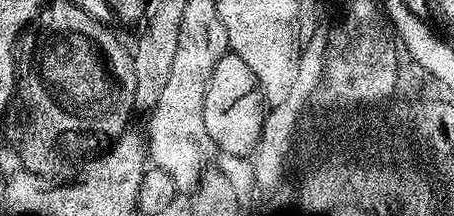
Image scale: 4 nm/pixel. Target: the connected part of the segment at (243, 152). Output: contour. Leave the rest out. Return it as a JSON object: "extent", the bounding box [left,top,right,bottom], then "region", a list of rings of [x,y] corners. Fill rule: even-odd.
{"extent":[204,51,266,158],"region":[[[229,51],[225,57],[218,59],[204,96],[209,142],[221,153],[247,158],[255,154],[260,144],[265,116],[266,102],[254,71],[236,53]]]}

